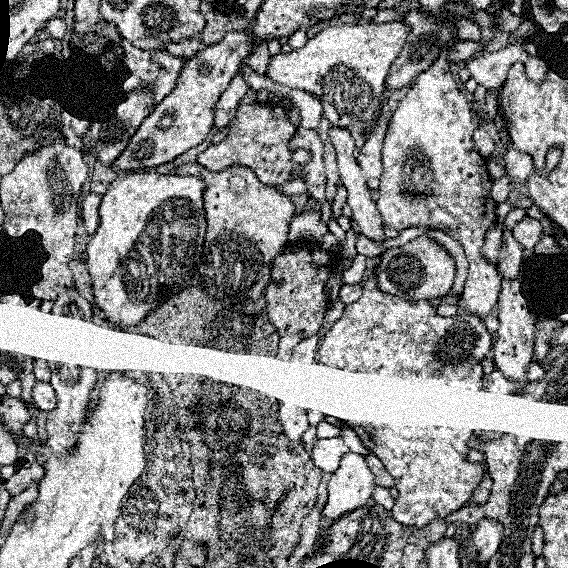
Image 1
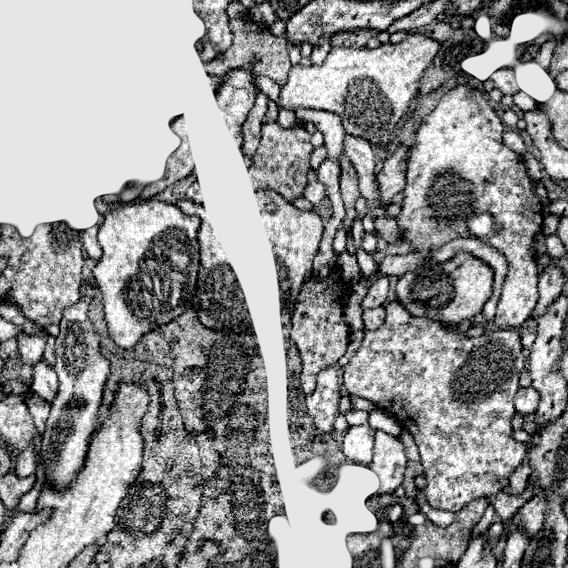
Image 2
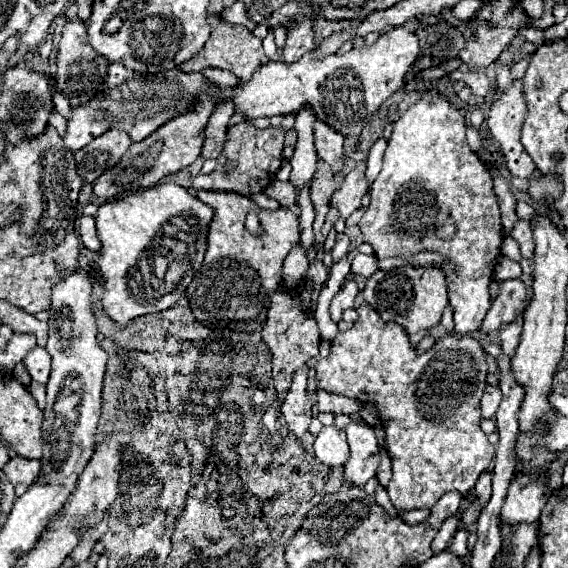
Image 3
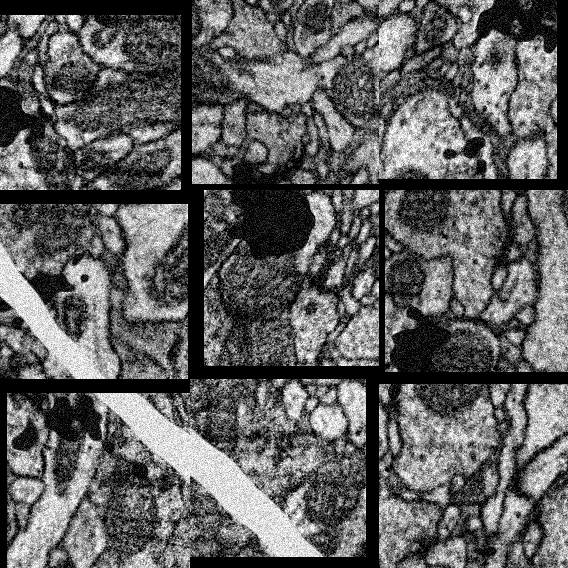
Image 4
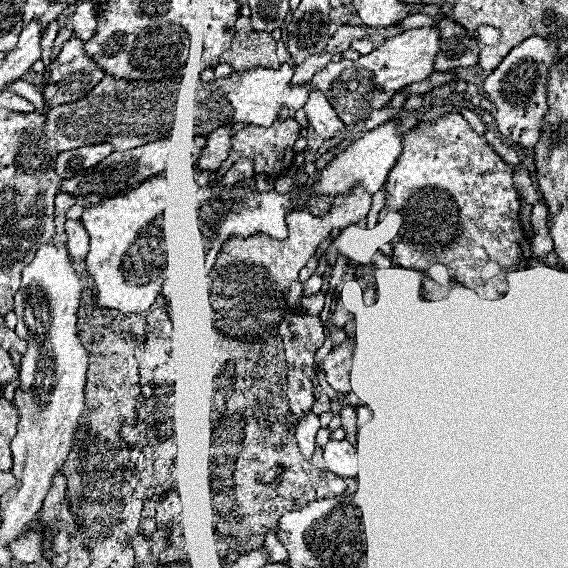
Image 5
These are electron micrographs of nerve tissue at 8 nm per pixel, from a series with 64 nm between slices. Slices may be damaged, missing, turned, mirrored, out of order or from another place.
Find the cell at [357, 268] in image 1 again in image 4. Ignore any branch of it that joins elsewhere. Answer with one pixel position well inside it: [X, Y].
[362, 286]

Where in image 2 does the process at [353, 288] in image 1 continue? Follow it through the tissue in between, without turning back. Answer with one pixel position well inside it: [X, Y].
[375, 319]

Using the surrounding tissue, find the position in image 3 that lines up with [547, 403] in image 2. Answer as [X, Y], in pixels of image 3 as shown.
[511, 405]

